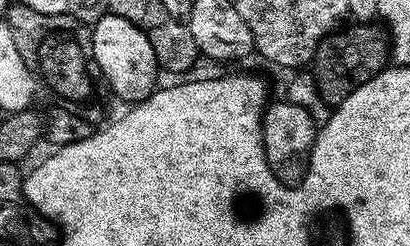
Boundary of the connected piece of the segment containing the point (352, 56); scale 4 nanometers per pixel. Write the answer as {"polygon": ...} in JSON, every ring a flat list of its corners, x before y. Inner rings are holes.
{"polygon":[[355,22,352,28,340,27,331,32,329,39,320,41,313,61,315,85,321,98,337,106,357,86,369,82,389,64,389,44,385,32,375,22]]}

